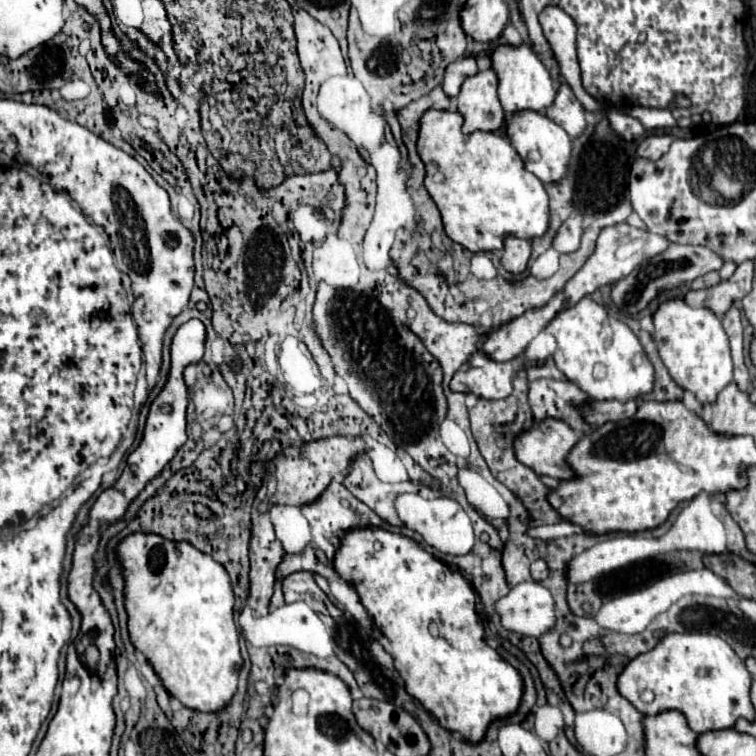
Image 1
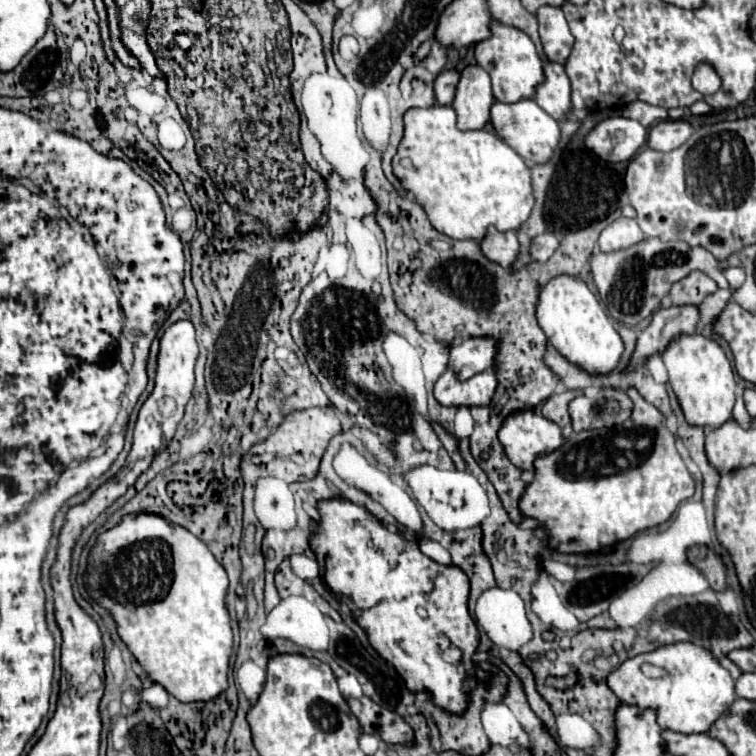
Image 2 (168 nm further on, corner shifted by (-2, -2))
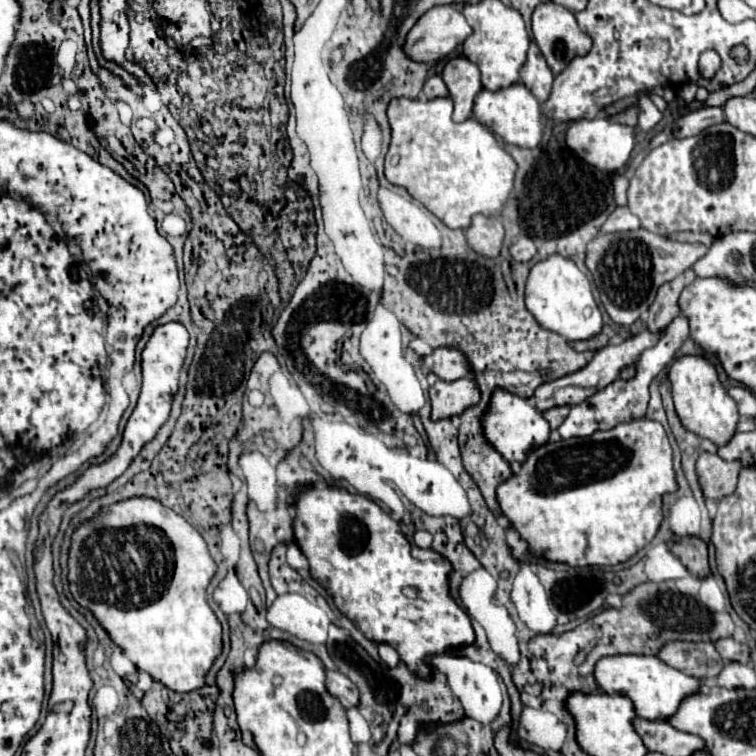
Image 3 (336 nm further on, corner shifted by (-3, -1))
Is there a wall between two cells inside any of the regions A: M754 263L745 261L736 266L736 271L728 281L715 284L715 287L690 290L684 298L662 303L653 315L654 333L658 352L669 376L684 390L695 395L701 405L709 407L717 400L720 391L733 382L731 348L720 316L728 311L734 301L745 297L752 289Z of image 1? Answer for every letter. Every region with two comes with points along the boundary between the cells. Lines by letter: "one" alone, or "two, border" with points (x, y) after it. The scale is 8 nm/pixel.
A: two, border (683, 298), (690, 306), (708, 308), (719, 316)

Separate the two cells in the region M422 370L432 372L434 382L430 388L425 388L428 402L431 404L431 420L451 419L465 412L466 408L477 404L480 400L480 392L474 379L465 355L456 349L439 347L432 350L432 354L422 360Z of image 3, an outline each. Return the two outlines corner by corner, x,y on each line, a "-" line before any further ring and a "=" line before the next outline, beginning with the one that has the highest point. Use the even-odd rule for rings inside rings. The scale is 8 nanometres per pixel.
439,347
422,360
422,370
432,372
432,377
453,382
471,375
470,365
462,352
456,349
=
469,376
453,382
434,378
436,384
425,388
428,402
431,404
431,420
451,419
465,412
466,408
477,404
480,392
474,379

